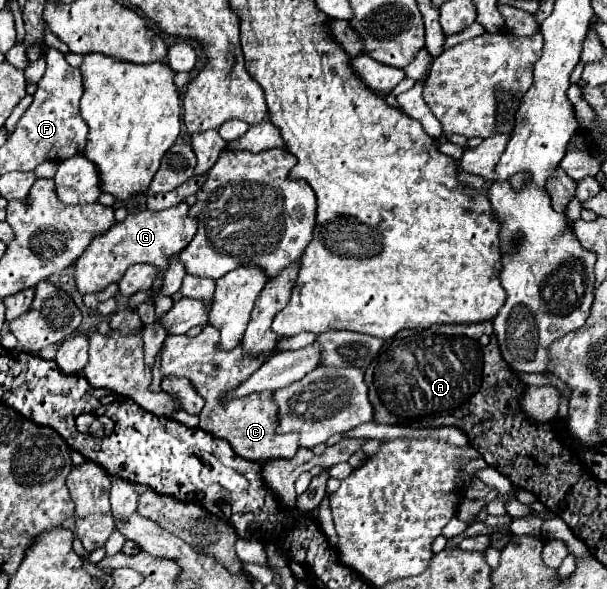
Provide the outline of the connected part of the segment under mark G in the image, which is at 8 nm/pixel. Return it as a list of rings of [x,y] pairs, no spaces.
[[[186,201],[178,203],[176,207],[164,209],[164,211],[148,211],[146,209],[140,213],[130,213],[122,223],[114,223],[112,229],[94,237],[92,243],[88,245],[88,249],[84,251],[84,255],[80,255],[80,259],[76,259],[74,277],[76,277],[78,291],[82,295],[98,293],[98,291],[106,289],[110,283],[118,283],[120,275],[124,275],[128,267],[132,267],[136,263],[154,265],[160,270],[160,275],[152,286],[155,292],[156,319],[160,319],[160,315],[166,315],[166,311],[172,309],[172,305],[174,305],[172,297],[166,297],[159,293],[162,289],[162,281],[164,281],[164,271],[168,269],[170,257],[178,255],[192,241],[192,237],[196,235],[196,229],[198,229],[198,219],[188,215]]]

